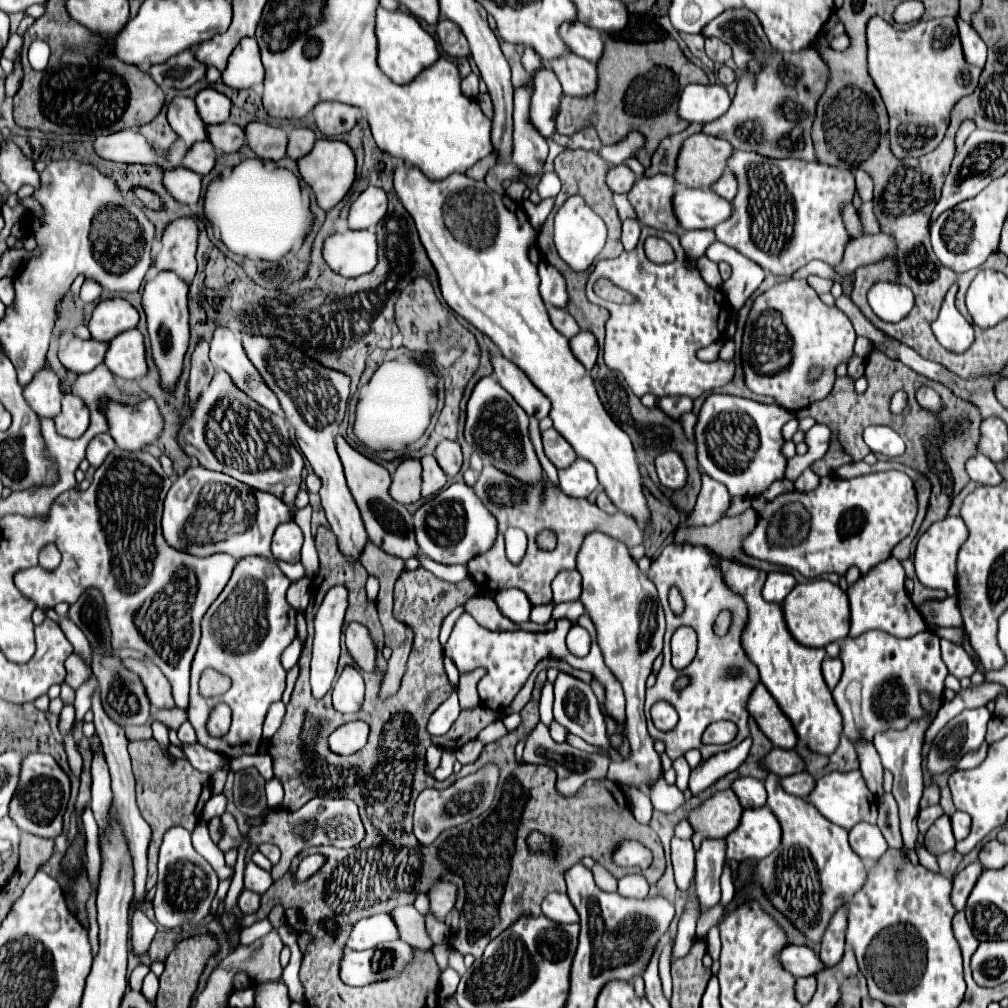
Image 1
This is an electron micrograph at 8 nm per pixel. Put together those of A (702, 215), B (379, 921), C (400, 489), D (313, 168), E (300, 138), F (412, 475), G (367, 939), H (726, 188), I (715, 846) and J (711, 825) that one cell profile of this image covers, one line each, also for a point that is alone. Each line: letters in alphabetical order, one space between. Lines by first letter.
A
B G
C F
D
E
H
I
J

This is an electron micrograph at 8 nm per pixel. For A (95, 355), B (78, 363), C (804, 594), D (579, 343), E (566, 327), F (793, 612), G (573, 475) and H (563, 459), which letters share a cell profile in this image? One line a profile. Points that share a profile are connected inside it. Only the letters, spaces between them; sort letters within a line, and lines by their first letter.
A B
C F
D
E
G
H

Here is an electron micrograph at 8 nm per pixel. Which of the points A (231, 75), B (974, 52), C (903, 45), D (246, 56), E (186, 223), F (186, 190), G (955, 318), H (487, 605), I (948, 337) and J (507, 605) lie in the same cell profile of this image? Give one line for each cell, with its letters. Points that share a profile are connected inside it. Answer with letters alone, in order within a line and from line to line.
A D
B
C
E
F
G I
H
J

